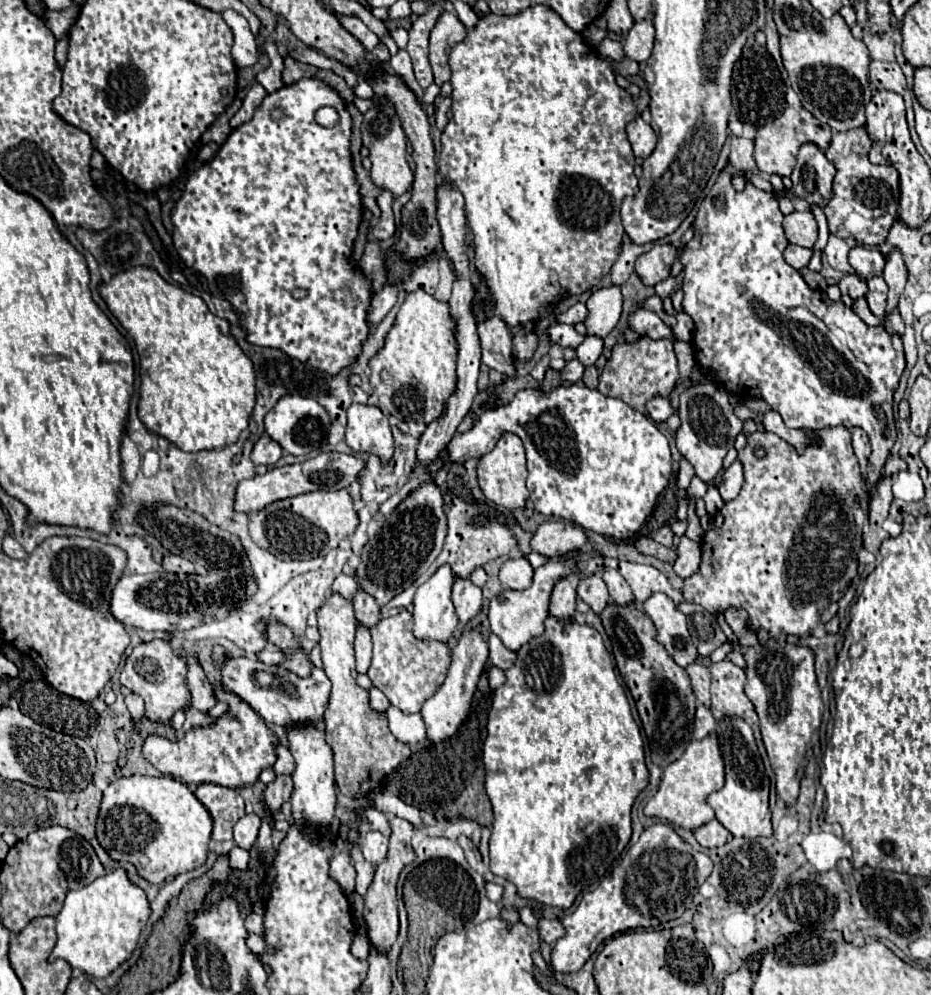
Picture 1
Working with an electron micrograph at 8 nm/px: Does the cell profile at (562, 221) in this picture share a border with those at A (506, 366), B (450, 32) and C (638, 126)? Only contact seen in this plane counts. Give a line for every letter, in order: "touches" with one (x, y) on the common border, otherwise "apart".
A: touches (514, 334)
B: touches (449, 54)
C: touches (627, 135)

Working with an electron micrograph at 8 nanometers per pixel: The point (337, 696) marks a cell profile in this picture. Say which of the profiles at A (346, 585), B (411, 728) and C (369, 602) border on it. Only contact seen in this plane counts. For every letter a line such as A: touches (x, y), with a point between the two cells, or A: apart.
A: touches (341, 595)
B: touches (394, 734)
C: touches (353, 610)

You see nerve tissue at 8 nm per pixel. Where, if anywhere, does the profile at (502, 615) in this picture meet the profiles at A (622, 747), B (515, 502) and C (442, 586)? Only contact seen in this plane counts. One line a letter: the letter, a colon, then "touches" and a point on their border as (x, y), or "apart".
A: touches (535, 635)
B: apart
C: apart

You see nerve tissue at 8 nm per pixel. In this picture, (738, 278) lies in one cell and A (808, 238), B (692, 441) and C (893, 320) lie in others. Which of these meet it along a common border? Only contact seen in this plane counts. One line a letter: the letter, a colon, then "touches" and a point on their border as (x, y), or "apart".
A: touches (783, 230)
B: touches (721, 386)
C: touches (886, 330)

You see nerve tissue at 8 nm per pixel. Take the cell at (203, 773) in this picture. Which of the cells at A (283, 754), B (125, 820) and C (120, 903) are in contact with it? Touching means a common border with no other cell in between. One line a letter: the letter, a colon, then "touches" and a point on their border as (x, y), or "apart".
A: touches (275, 754)
B: touches (181, 781)
C: apart

